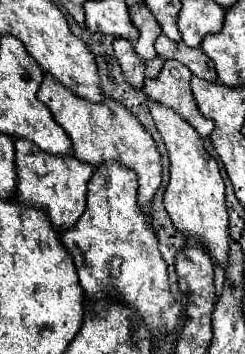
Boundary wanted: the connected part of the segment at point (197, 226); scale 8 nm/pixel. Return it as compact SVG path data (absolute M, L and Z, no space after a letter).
M148 100L148 110L156 122L158 132L162 134L170 158L170 182L164 192L164 206L170 214L174 226L190 240L202 242L210 256L218 262L220 268L226 268L228 260L228 212L224 206L224 180L216 160L206 152L200 134L172 108Z

